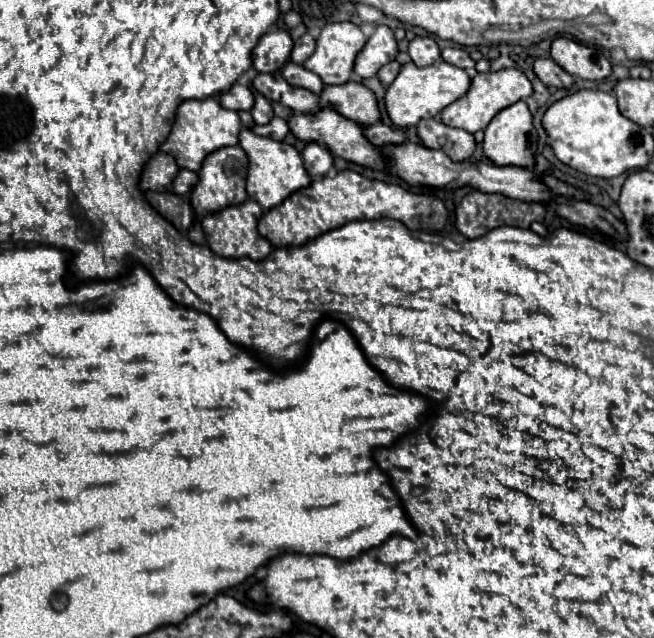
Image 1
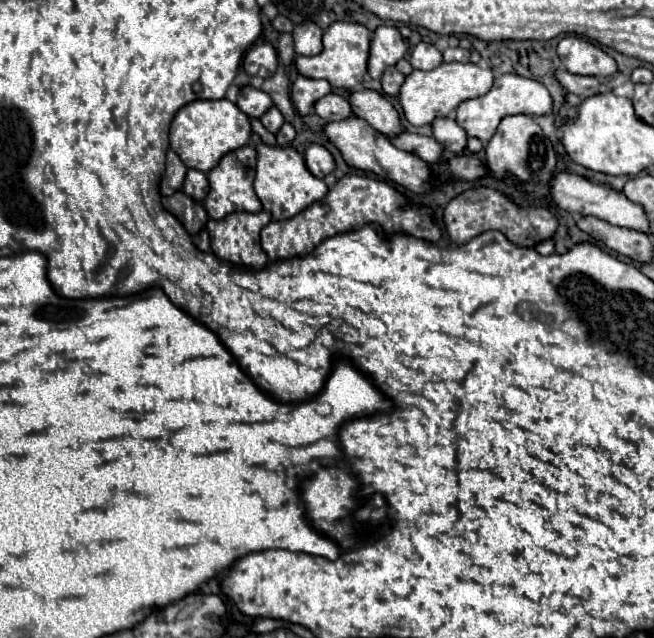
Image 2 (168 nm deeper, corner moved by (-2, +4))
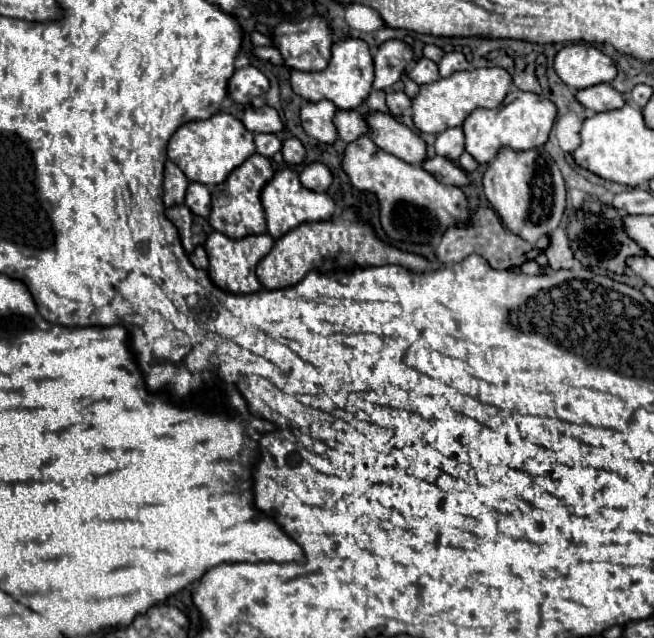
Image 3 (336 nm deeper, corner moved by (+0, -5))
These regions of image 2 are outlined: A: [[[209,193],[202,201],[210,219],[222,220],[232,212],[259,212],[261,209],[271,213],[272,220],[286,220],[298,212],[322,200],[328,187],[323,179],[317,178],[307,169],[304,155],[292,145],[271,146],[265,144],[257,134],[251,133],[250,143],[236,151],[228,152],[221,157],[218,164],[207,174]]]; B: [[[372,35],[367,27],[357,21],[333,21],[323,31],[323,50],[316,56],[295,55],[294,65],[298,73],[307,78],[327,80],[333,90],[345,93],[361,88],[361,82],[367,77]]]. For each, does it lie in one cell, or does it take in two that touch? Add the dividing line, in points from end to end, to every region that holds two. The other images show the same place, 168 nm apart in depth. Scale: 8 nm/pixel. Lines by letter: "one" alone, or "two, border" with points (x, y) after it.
A: two, border (251, 142), (256, 152), (252, 186), (262, 208)
B: one

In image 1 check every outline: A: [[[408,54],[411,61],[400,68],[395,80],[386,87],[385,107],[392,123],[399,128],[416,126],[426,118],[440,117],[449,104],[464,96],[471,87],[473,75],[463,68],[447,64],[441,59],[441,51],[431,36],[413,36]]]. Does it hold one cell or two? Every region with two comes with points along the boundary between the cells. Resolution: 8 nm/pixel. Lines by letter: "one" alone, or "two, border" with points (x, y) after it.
A: two, border (440, 59), (425, 66), (417, 65), (411, 61)

